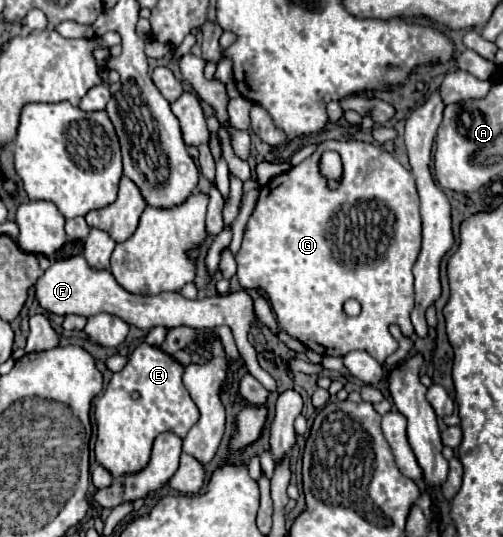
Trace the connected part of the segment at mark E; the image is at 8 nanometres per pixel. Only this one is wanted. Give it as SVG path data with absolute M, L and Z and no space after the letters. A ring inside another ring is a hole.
M140 344L132 356L130 362L126 364L124 370L116 372L106 386L104 394L96 402L96 424L98 424L98 440L96 440L96 460L112 474L112 476L122 476L122 474L132 474L142 470L148 464L152 444L158 434L162 432L174 432L181 438L184 438L190 428L198 420L200 412L196 404L192 402L188 390L182 384L182 372L184 366L174 360L170 354L162 352L160 348L154 348L150 344ZM132 392L138 392L140 398L132 398Z

